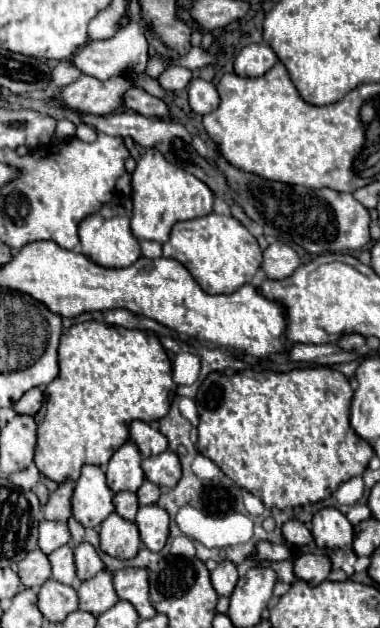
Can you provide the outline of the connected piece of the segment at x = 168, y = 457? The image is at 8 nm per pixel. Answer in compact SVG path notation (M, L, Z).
M172 450L142 460L142 470L146 478L158 486L176 486L182 476L182 466Z

